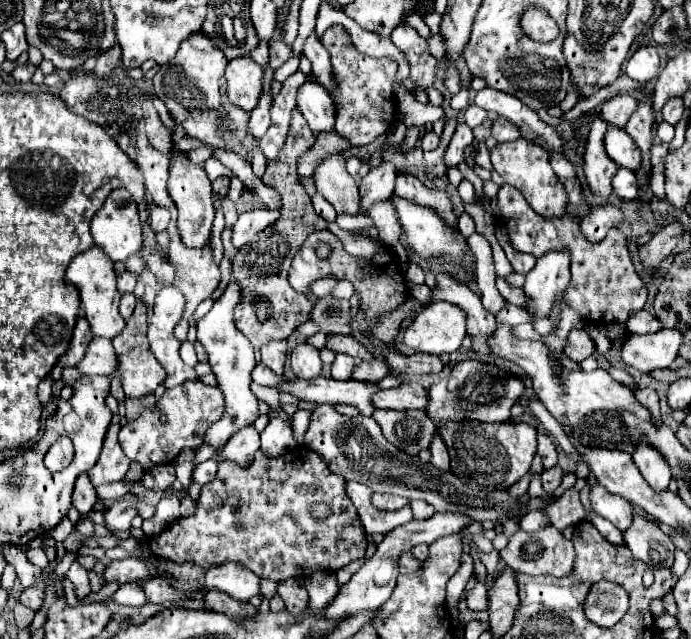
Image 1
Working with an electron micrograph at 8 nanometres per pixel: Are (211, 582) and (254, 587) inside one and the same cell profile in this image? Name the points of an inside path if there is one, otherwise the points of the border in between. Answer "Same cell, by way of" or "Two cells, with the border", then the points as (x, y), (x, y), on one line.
Same cell, by way of (233, 583)

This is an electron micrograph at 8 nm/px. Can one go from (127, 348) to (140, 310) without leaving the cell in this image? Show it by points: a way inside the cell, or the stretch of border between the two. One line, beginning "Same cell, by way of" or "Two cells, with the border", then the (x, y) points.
Same cell, by way of (131, 329)

